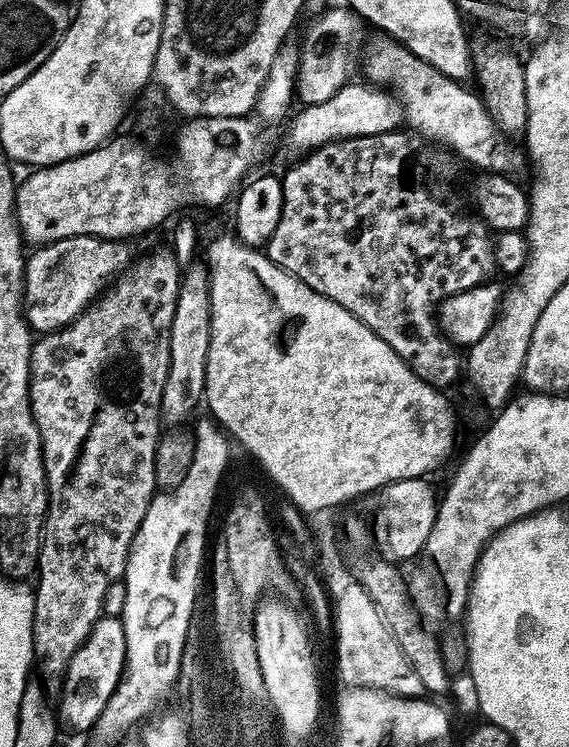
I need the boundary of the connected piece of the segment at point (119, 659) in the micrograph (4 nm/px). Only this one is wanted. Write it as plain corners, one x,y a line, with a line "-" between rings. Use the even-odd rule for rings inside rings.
105,615
80,644
62,673
64,685
60,688
58,716
72,728
90,725
107,706
111,696
117,693
123,679
125,664
125,630
119,618

